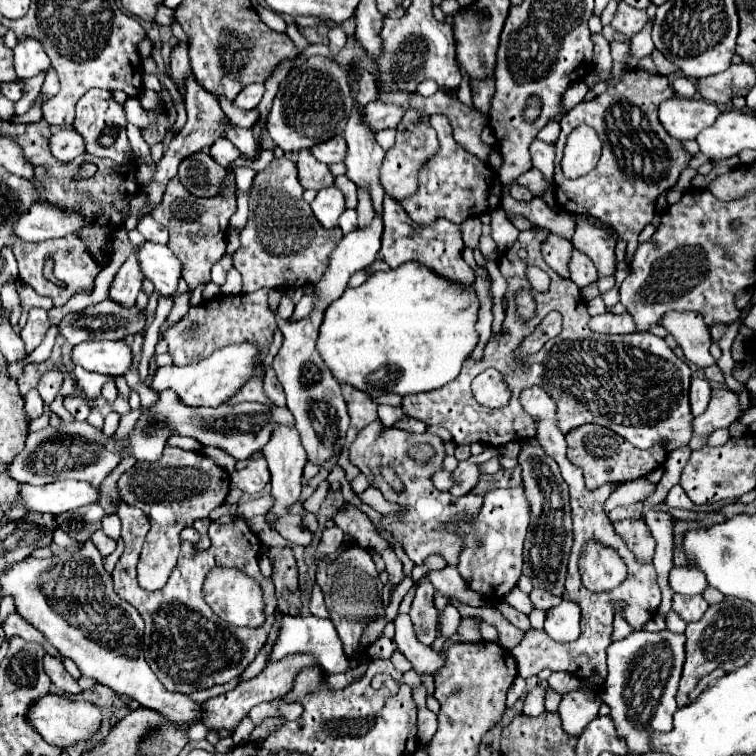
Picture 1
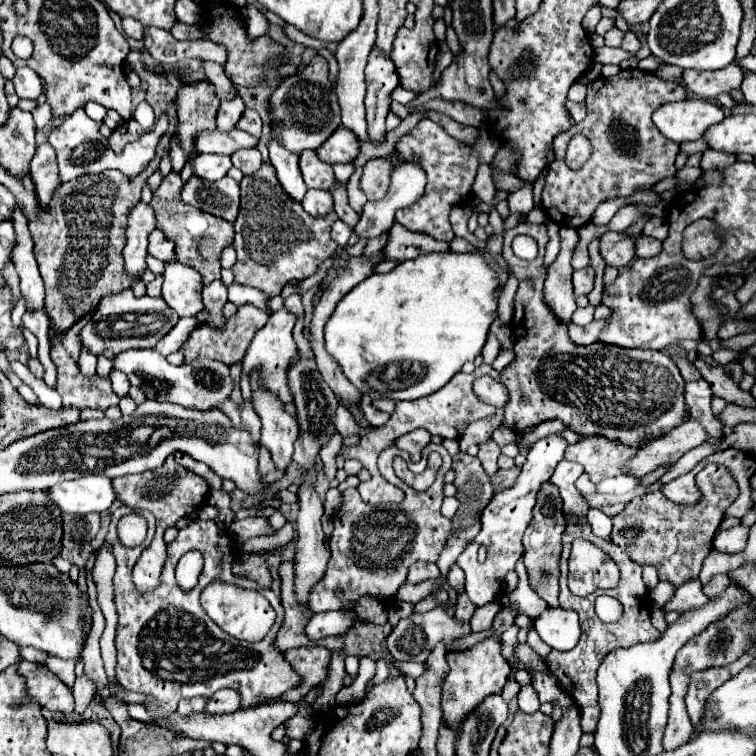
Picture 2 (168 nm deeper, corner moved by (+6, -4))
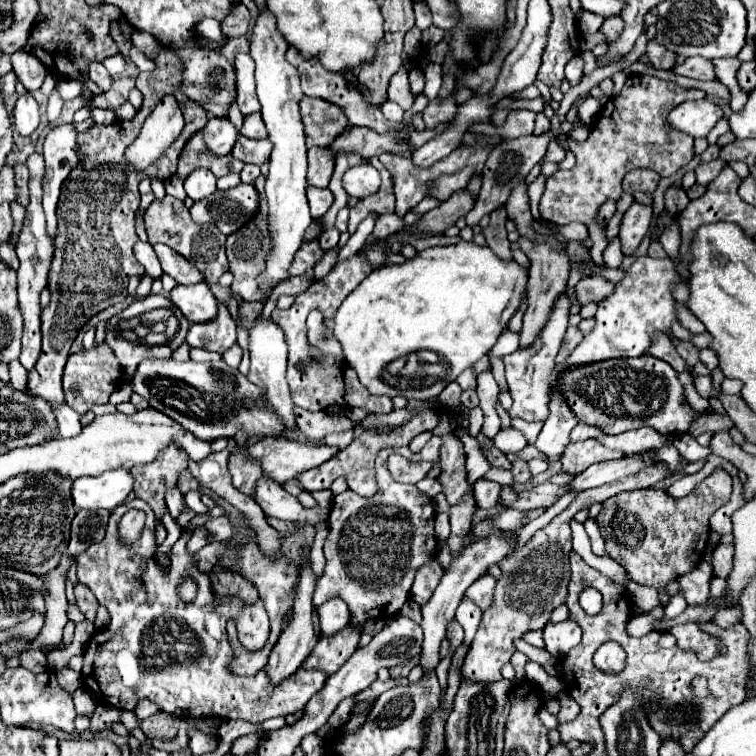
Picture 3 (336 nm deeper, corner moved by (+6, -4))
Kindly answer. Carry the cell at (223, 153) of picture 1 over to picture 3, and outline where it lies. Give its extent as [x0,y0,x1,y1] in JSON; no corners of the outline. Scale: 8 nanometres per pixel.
[184,167,218,201]

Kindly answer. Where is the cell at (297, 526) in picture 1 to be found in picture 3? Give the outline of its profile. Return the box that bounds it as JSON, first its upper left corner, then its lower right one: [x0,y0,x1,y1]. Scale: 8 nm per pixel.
[204,517,234,541]

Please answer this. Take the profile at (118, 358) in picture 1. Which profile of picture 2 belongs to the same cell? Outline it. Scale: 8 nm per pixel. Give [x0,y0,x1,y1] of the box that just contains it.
[112,349,234,411]

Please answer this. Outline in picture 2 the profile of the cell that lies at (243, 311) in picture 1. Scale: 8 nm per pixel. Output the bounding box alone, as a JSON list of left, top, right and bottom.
[180,305,270,365]

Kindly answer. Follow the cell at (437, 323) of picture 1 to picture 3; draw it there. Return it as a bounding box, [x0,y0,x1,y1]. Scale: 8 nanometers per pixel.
[334,241,528,399]

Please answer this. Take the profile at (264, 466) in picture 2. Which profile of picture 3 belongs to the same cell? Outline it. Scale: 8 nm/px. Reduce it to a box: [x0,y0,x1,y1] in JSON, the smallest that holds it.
[250,439,338,483]

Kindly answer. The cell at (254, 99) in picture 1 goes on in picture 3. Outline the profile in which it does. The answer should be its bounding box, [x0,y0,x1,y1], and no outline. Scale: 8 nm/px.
[204,119,238,155]

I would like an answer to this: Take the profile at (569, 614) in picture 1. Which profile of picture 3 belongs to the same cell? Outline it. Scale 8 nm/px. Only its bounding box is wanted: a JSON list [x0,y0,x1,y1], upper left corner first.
[544,619,582,657]

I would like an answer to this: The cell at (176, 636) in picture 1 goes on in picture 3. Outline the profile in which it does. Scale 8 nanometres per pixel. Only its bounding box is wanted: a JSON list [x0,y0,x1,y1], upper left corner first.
[76,499,326,723]

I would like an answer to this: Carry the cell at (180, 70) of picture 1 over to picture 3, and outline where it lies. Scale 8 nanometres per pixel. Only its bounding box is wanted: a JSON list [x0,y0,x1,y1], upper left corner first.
[166,175,186,199]

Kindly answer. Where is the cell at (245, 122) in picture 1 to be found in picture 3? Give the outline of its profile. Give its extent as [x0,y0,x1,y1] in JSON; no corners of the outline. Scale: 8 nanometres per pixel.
[240,113,266,139]

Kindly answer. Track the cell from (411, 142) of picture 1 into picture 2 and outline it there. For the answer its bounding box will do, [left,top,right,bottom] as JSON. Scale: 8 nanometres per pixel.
[360,159,396,201]

